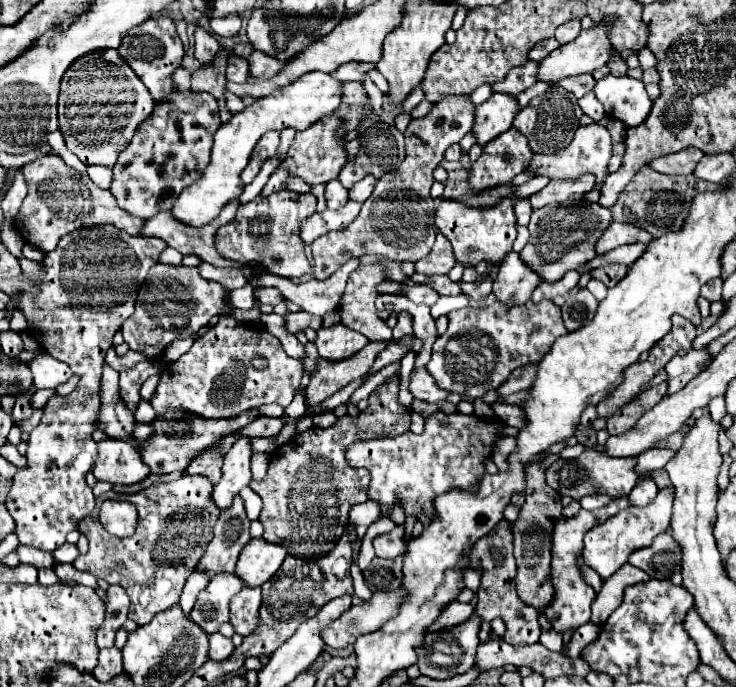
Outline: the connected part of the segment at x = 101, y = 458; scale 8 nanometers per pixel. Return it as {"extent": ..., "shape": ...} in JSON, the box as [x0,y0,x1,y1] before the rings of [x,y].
{"extent":[93,439,151,485],"shape":[[[105,439],[97,443],[97,447],[99,451],[93,465],[93,475],[99,481],[109,481],[113,485],[133,485],[151,473],[143,463],[141,453],[125,441]]]}

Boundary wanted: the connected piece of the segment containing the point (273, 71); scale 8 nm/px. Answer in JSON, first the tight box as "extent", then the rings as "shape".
{"extent":[247,51,285,79],"shape":[[[253,51],[249,57],[247,57],[249,62],[249,71],[253,77],[259,77],[259,79],[271,79],[273,75],[277,75],[285,63],[275,59],[275,57],[269,57],[261,51]]]}

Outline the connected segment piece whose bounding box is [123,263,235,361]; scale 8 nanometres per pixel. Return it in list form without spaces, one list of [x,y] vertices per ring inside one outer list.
[[[157,263],[149,269],[147,279],[143,281],[135,313],[123,323],[123,337],[131,351],[139,351],[153,361],[163,355],[167,345],[175,339],[185,339],[195,335],[201,327],[205,327],[215,315],[233,315],[235,307],[229,301],[231,291],[225,291],[223,285],[207,281],[199,275],[197,267],[171,267]]]

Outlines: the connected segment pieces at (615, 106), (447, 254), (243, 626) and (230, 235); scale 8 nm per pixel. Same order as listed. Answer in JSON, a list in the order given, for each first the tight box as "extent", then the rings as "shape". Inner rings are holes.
[{"extent":[593,75,651,127],"shape":[[[605,75],[595,85],[593,93],[603,103],[605,113],[623,121],[627,127],[641,125],[651,111],[651,99],[645,91],[643,81],[631,79],[627,75]]]},{"extent":[415,233,455,275],"shape":[[[437,233],[435,247],[429,251],[425,259],[415,263],[415,269],[417,273],[435,275],[435,273],[449,273],[453,265],[455,265],[455,257],[451,253],[451,243],[441,233]]]},{"extent":[229,587,261,637],"shape":[[[243,587],[231,599],[229,623],[233,625],[233,631],[237,635],[247,637],[255,631],[255,627],[259,625],[259,607],[261,607],[261,589]]]},{"extent":[215,191,317,277],"shape":[[[279,191],[263,199],[257,195],[251,203],[241,205],[237,209],[235,221],[223,225],[217,231],[215,247],[223,257],[229,257],[239,263],[255,263],[265,271],[281,277],[301,277],[311,271],[309,259],[305,257],[305,245],[299,237],[301,221],[315,213],[317,199],[313,193],[295,193],[295,191]]]}]

